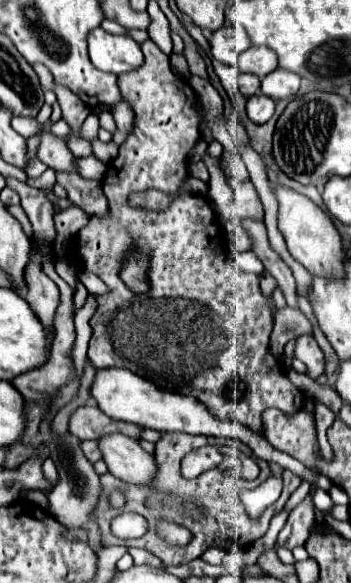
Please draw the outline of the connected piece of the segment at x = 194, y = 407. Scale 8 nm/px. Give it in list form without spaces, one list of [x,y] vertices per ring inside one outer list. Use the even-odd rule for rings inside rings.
[[[107,367],[107,369],[97,369],[93,383],[89,387],[89,393],[95,397],[99,409],[119,421],[127,421],[127,423],[135,423],[139,427],[145,429],[155,429],[155,431],[181,431],[181,433],[191,433],[191,435],[205,435],[205,437],[231,437],[231,439],[239,439],[243,443],[247,443],[253,453],[265,461],[275,461],[279,463],[283,469],[291,469],[295,475],[306,479],[310,484],[316,484],[319,488],[329,491],[333,485],[331,480],[322,474],[315,474],[311,469],[305,467],[303,463],[293,459],[291,455],[281,453],[277,449],[273,449],[265,437],[259,437],[251,431],[247,431],[247,427],[239,425],[239,423],[231,423],[231,421],[219,421],[215,419],[197,399],[193,397],[185,397],[185,395],[177,395],[177,393],[165,393],[159,391],[153,383],[145,381],[143,377],[127,371],[127,369],[119,369],[119,367]]]

